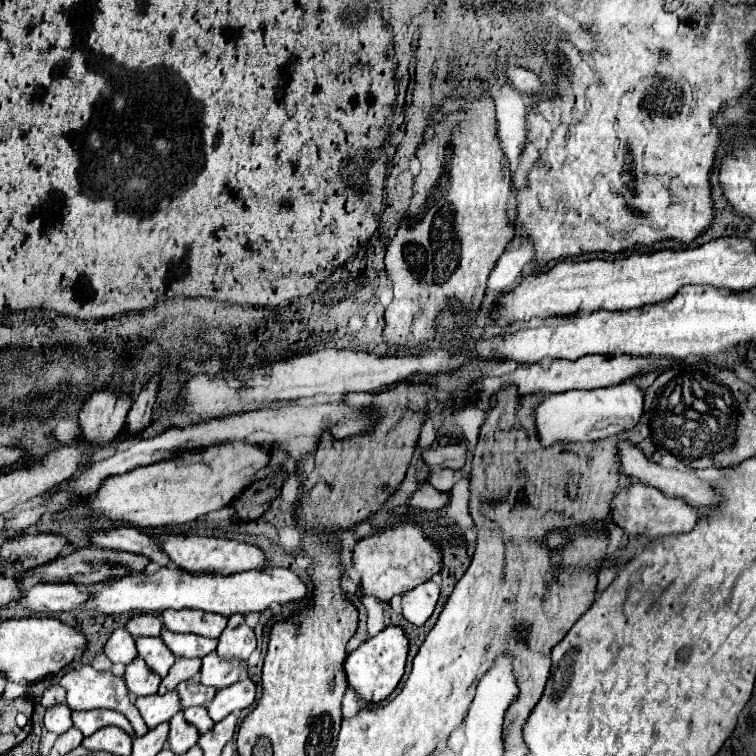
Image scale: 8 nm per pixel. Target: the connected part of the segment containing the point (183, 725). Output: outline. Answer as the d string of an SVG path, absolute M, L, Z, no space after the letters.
M179 712L177 716L173 716L169 720L169 748L175 752L175 754L185 754L189 748L193 748L199 740L199 732L193 724L189 724L185 720L185 716Z

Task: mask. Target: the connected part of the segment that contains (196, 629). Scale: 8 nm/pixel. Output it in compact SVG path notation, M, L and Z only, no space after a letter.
M165 610L161 612L165 628L171 632L191 632L207 638L219 638L227 626L227 618L205 610Z

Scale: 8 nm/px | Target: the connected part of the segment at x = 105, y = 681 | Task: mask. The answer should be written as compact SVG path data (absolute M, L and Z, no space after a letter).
M89 664L87 666L81 666L81 668L75 668L71 672L67 672L61 682L59 682L65 690L67 690L67 706L71 710L93 710L93 708L109 708L109 710L117 710L121 714L125 714L125 718L131 722L133 730L135 730L135 736L145 736L147 734L147 724L145 720L141 720L141 714L137 712L135 704L131 702L129 698L129 690L123 682L123 678L115 676L113 672L97 672L95 668L91 668Z

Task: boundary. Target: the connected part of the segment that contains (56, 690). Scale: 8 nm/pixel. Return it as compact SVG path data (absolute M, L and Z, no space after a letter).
M51 684L49 688L45 688L43 696L41 696L41 706L51 708L53 704L61 704L65 700L65 690L59 684Z

